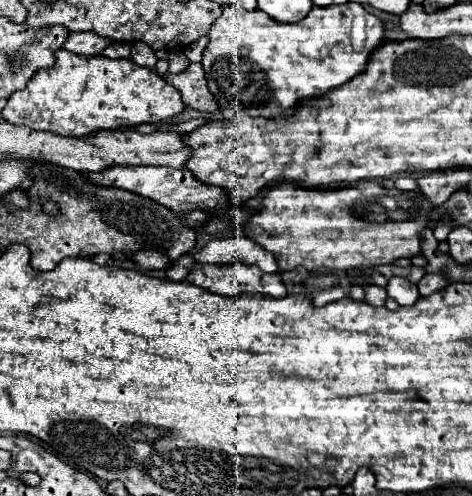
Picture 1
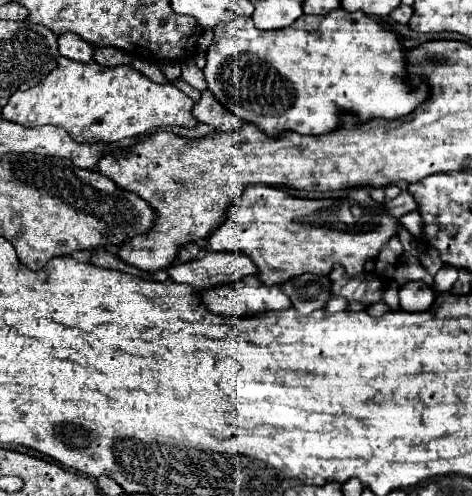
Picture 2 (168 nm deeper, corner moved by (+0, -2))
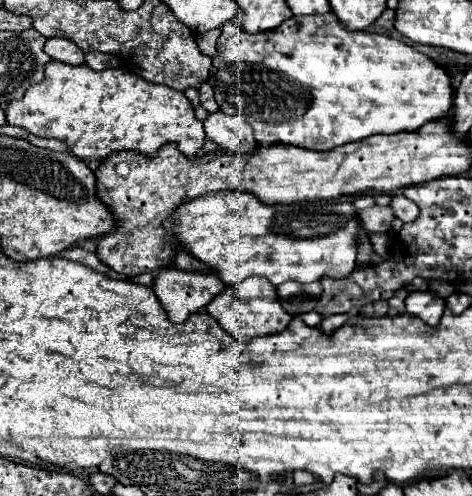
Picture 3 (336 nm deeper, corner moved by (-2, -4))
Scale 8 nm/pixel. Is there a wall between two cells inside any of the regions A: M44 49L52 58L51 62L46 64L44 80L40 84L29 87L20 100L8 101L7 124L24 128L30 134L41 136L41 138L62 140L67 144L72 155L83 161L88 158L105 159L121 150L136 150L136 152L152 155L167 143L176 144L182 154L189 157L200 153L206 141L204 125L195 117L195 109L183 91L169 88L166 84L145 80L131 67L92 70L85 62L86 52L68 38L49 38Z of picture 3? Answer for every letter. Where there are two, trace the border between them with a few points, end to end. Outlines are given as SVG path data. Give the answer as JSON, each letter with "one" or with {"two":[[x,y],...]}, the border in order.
{"A":{"two":[[51,59],[65,61],[73,65],[85,63]]}}

